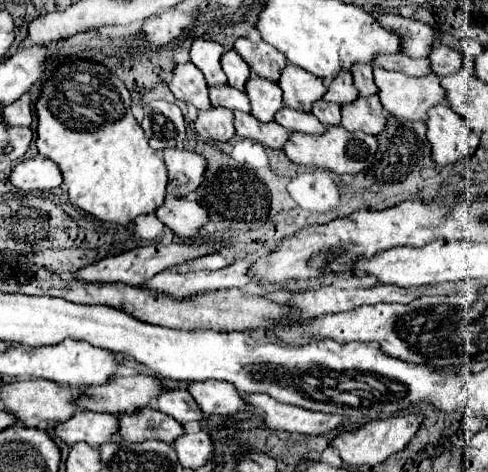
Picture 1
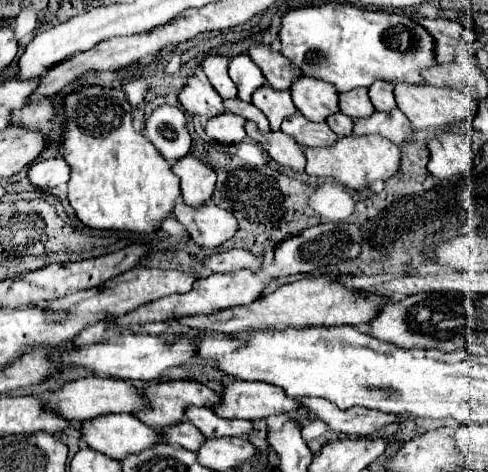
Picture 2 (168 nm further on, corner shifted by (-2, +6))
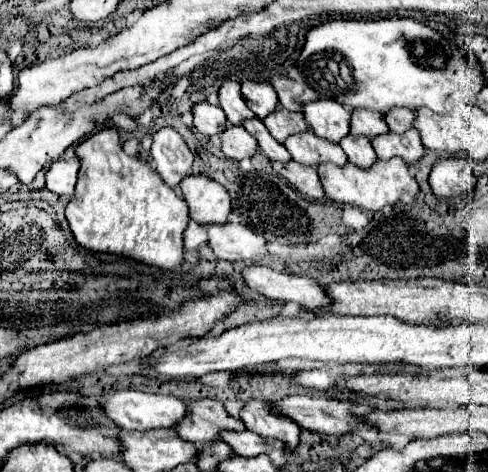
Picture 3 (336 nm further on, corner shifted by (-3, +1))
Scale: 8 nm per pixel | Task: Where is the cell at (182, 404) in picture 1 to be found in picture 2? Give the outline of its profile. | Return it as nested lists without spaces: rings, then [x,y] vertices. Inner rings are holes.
[[[191,405],[187,409],[187,419],[205,435],[205,437],[241,437],[251,433],[253,423],[241,419],[223,419],[211,409],[199,409]]]

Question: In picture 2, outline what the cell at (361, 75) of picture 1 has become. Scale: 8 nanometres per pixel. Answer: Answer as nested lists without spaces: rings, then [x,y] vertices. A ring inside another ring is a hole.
[[[375,81],[369,87],[369,97],[371,97],[371,103],[375,103],[375,109],[391,111],[395,107],[393,85],[389,85],[389,81]]]

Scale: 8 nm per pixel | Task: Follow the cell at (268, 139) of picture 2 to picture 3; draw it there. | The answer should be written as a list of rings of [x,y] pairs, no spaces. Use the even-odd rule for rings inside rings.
[[[272,162],[272,168],[276,170],[276,174],[280,174],[282,178],[286,178],[298,192],[302,192],[304,196],[312,198],[312,200],[324,200],[324,188],[320,186],[320,176],[316,172],[316,168],[310,166],[302,166],[298,162]]]

